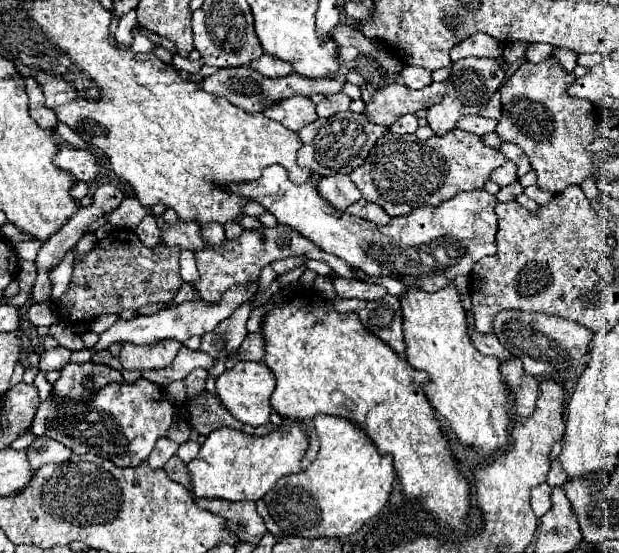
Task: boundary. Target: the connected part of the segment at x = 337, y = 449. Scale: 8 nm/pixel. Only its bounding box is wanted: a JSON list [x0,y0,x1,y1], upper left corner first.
[264,415,396,537]

